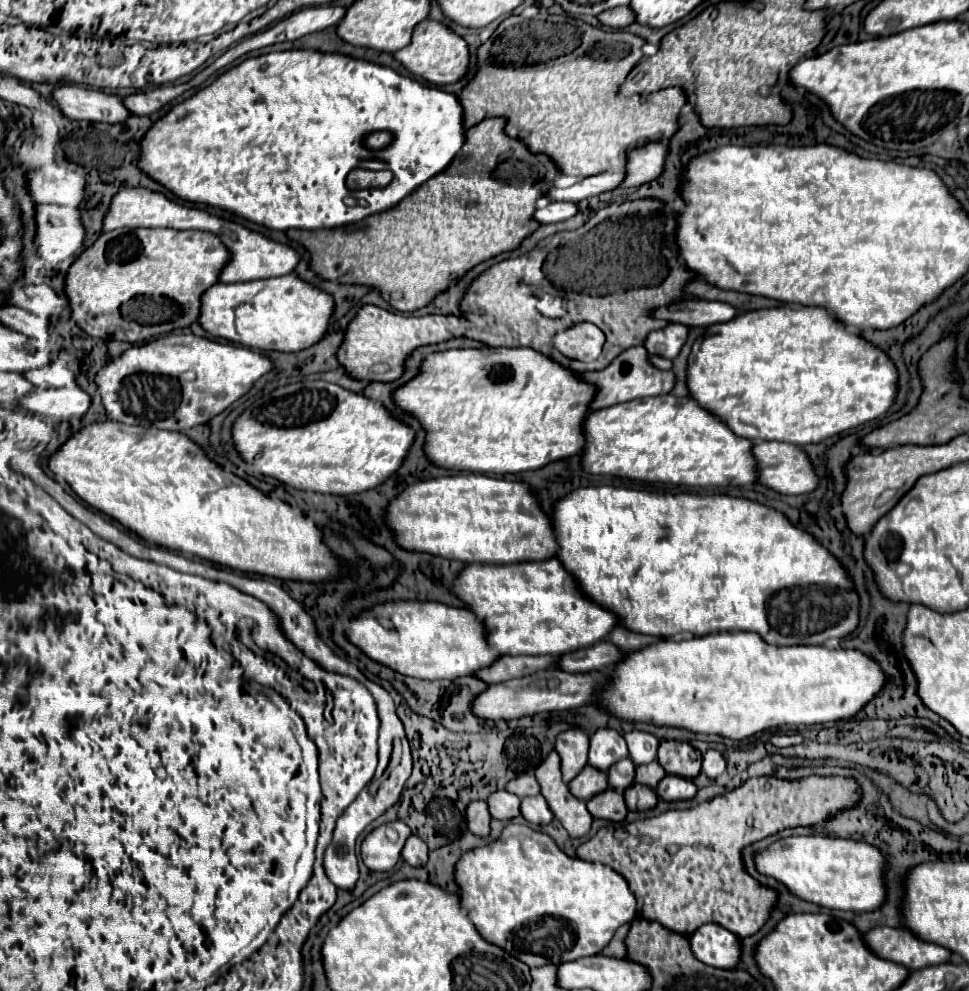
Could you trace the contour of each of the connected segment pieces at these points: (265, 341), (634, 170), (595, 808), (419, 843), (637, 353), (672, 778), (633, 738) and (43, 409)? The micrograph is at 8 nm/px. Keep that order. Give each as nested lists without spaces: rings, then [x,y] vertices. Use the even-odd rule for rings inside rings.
[[[299,275],[247,283],[217,283],[201,297],[201,327],[213,337],[261,351],[303,351],[319,343],[335,313],[335,297]]]
[[[649,143],[629,153],[627,163],[627,179],[623,187],[639,187],[657,179],[665,171],[665,161],[669,155],[667,143]]]
[[[613,787],[591,797],[587,801],[587,809],[593,817],[601,817],[601,819],[607,819],[607,821],[623,821],[629,813],[627,803],[623,799],[623,793],[615,791]]]
[[[411,835],[403,847],[403,859],[413,865],[413,867],[423,867],[423,863],[427,863],[427,855],[429,855],[429,849],[427,849],[427,843],[415,835]]]
[[[631,347],[631,349],[623,351],[607,369],[583,373],[583,377],[597,385],[599,393],[597,393],[595,405],[593,405],[597,409],[605,409],[605,407],[617,405],[617,403],[627,403],[627,401],[643,399],[643,397],[657,397],[657,395],[669,393],[677,383],[677,377],[673,371],[661,371],[649,361],[649,351],[645,347]]]
[[[665,775],[655,791],[661,799],[677,801],[677,799],[691,799],[697,793],[697,787],[691,779],[683,779],[679,775]]]
[[[629,731],[625,733],[625,741],[629,747],[629,757],[635,765],[651,763],[657,759],[657,747],[659,739],[653,733],[647,731]]]
[[[75,387],[75,389],[35,389],[25,399],[19,401],[21,407],[25,407],[31,413],[43,415],[43,417],[83,417],[91,409],[91,397]]]

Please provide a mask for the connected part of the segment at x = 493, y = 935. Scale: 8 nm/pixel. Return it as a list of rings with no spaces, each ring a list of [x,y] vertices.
[[[509,823],[495,843],[463,855],[455,865],[455,879],[461,887],[463,907],[469,911],[477,931],[529,967],[547,963],[559,965],[597,955],[607,947],[615,931],[631,923],[637,913],[635,893],[615,869],[603,863],[587,863],[579,857],[569,857],[547,833],[517,823]]]

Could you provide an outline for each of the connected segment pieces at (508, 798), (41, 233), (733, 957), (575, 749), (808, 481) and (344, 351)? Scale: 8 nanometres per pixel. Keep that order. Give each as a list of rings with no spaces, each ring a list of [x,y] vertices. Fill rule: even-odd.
[[[495,791],[487,799],[489,813],[491,813],[493,819],[513,819],[513,817],[517,817],[521,813],[519,803],[521,803],[521,799],[513,793],[509,793],[509,791]]]
[[[39,205],[37,247],[45,263],[71,265],[85,249],[85,227],[79,207]]]
[[[717,923],[699,927],[695,933],[689,935],[689,941],[695,957],[705,965],[719,969],[735,969],[741,961],[741,939],[725,927],[719,927]]]
[[[567,729],[557,737],[555,751],[561,755],[563,781],[569,783],[587,765],[589,735],[583,729]]]
[[[761,441],[755,443],[755,455],[759,459],[759,481],[765,483],[767,487],[785,495],[809,493],[819,487],[821,479],[803,447],[793,443],[783,443],[783,441]]]
[[[365,305],[351,321],[345,341],[337,353],[351,377],[361,381],[395,381],[405,371],[405,359],[421,345],[435,345],[465,335],[469,321],[461,315],[425,315],[409,317],[375,305]]]

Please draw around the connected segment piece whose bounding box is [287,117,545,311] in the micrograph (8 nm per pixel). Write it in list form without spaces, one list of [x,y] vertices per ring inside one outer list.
[[[503,117],[485,119],[471,127],[461,159],[387,213],[351,227],[331,231],[295,229],[287,231],[287,235],[309,249],[313,269],[321,277],[337,279],[339,283],[373,285],[399,311],[423,309],[463,279],[475,265],[519,249],[541,227],[533,213],[537,201],[545,195],[527,195],[519,187],[501,187],[501,183],[495,185],[487,179],[487,167],[495,167],[499,155],[511,151],[503,149],[503,143],[511,143],[503,127]]]

